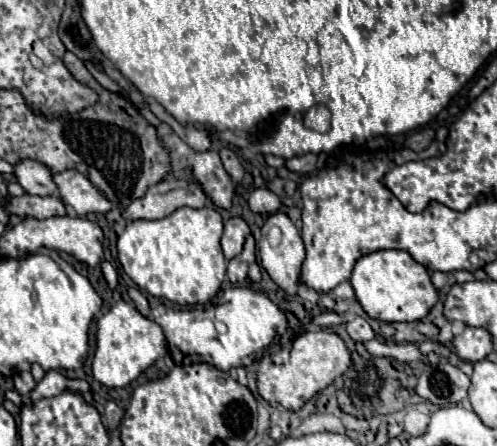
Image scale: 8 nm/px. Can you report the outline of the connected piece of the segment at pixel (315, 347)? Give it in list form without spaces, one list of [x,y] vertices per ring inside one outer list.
[[[329,330],[304,331],[298,334],[293,340],[292,348],[282,354],[282,348],[275,354],[265,355],[258,364],[258,394],[266,400],[266,402],[276,402],[282,404],[286,410],[298,412],[314,394],[318,394],[322,388],[326,388],[328,384],[332,384],[338,376],[342,376],[348,368],[350,368],[350,350],[346,348],[344,340]]]

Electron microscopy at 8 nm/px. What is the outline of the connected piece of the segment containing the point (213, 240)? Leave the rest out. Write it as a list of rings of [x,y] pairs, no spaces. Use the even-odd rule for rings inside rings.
[[[178,208],[162,220],[130,222],[118,236],[118,260],[142,292],[176,304],[204,304],[220,291],[226,274],[220,236],[222,216],[214,208]]]

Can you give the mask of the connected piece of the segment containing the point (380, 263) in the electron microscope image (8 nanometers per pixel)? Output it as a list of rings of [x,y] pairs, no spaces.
[[[378,250],[378,252],[372,252],[372,254],[366,254],[362,256],[356,266],[354,266],[354,272],[352,272],[352,278],[350,278],[350,284],[356,292],[356,298],[360,302],[360,306],[364,308],[364,312],[374,318],[374,320],[382,320],[382,322],[414,322],[414,320],[420,320],[424,318],[430,308],[438,302],[438,292],[436,288],[432,286],[430,282],[430,274],[428,270],[418,264],[408,252],[404,250]]]

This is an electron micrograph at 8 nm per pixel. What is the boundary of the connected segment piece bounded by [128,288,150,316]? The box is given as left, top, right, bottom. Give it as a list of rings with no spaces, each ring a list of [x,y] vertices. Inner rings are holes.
[[[130,288],[130,290],[128,290],[128,294],[130,294],[130,298],[134,300],[134,304],[136,304],[138,312],[140,312],[140,314],[144,314],[144,316],[148,316],[148,312],[150,312],[150,304],[148,304],[146,296],[144,296],[138,288]]]

